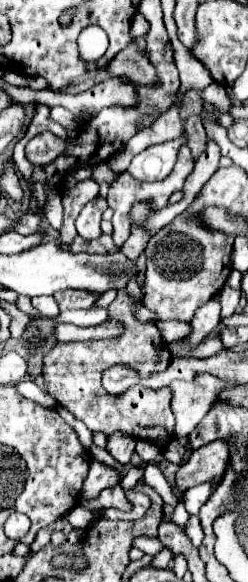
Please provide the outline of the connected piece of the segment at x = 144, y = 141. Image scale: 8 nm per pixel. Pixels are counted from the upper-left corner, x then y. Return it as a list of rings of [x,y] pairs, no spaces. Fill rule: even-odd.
[[[172,105],[172,108],[160,116],[160,120],[156,120],[156,124],[144,132],[138,132],[132,136],[130,142],[126,142],[122,146],[120,152],[114,154],[114,158],[108,160],[108,166],[114,172],[124,172],[130,164],[130,160],[140,154],[142,150],[146,150],[148,146],[154,144],[162,144],[166,140],[174,140],[178,136],[184,134],[182,122],[180,122],[179,109],[177,105]]]

